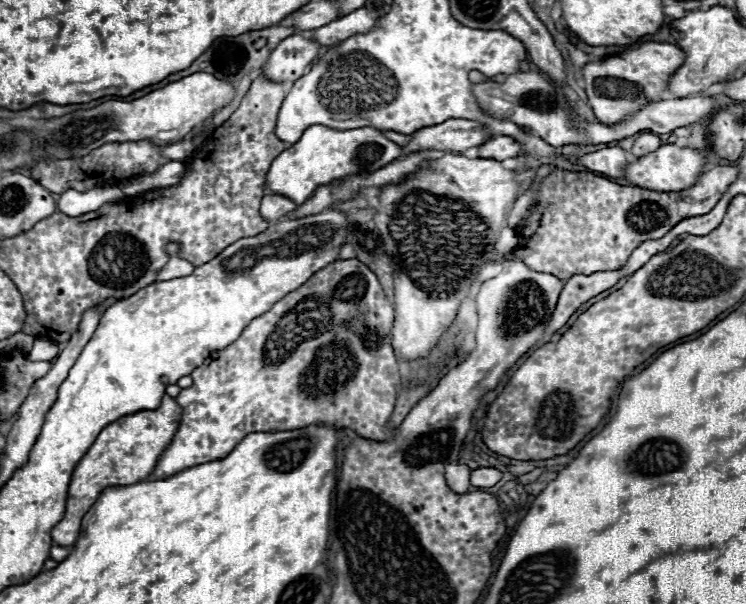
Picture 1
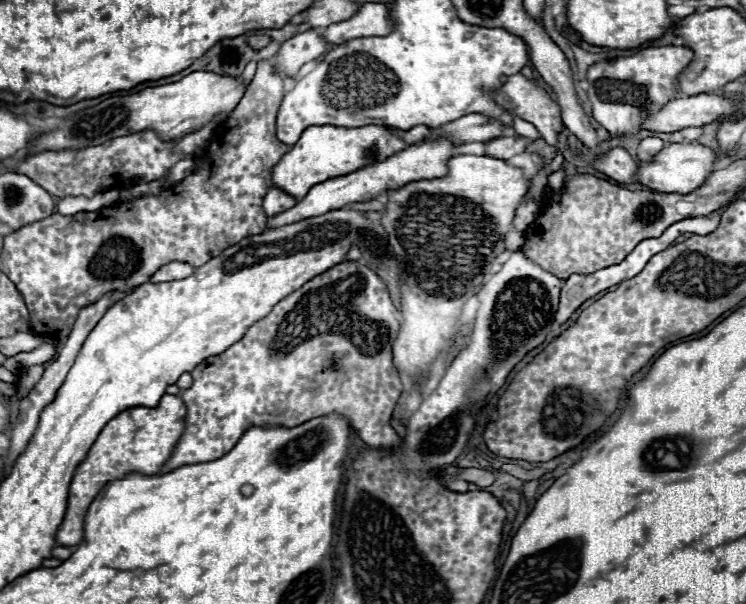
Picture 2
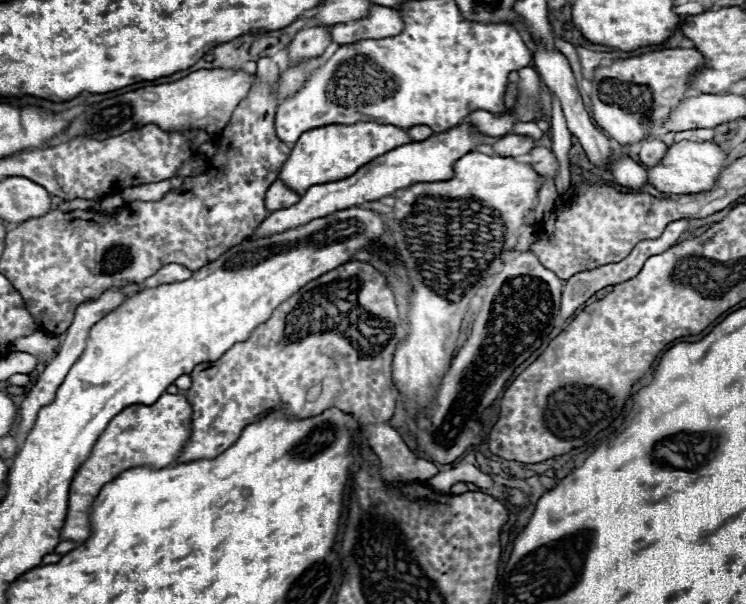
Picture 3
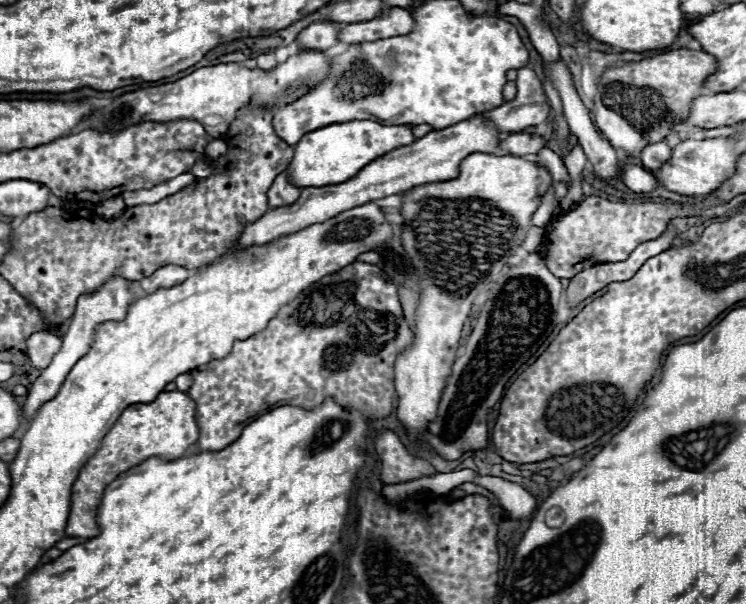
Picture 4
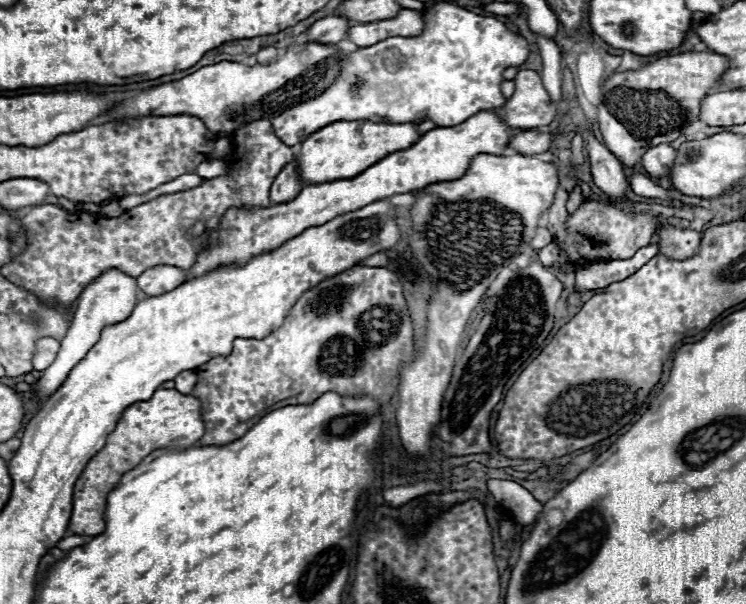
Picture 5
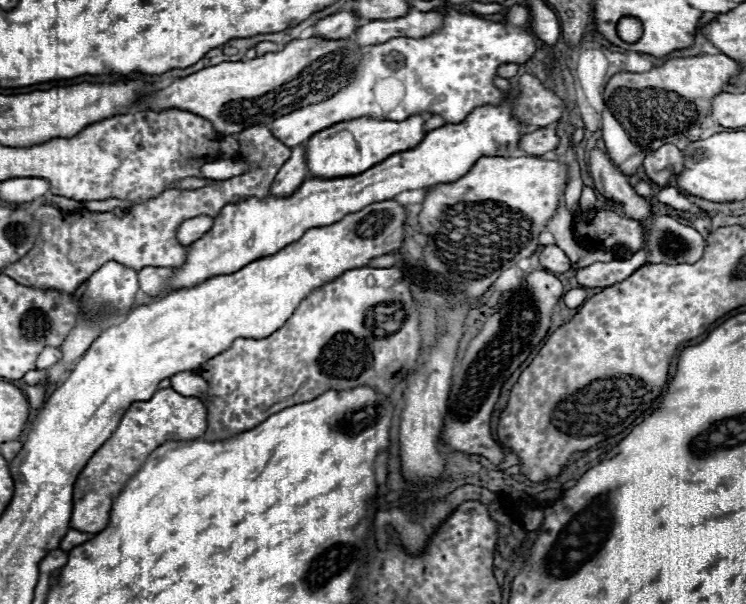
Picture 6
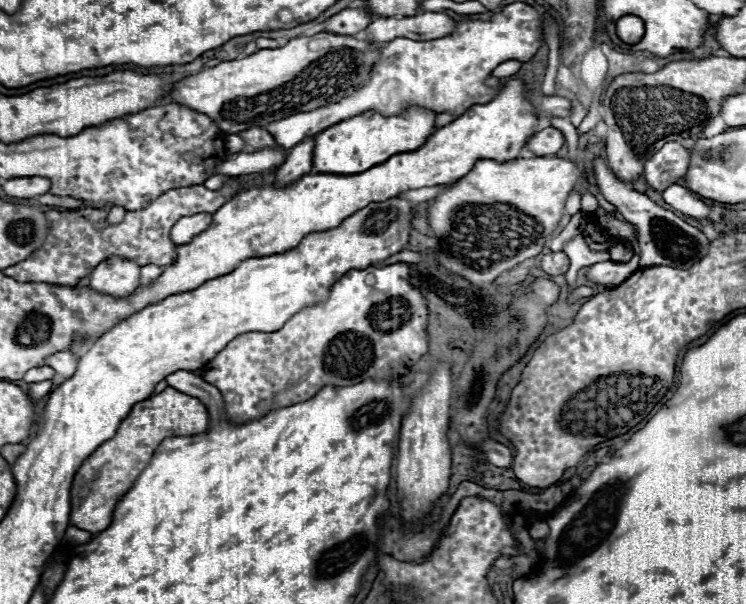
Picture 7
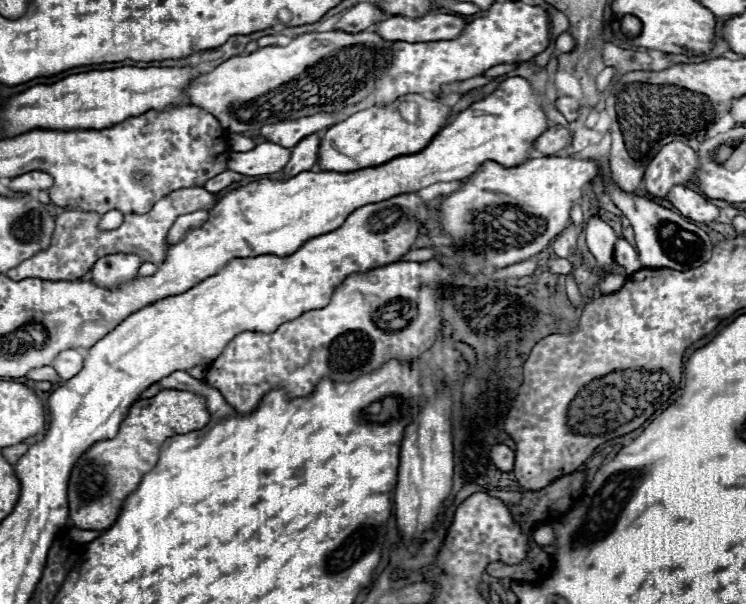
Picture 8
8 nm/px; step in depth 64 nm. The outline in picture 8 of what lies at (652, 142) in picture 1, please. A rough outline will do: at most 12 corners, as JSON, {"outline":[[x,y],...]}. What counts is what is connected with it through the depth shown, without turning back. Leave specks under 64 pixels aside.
{"outline":[[670,142],[646,168],[646,190],[666,198],[692,182],[696,152]]}

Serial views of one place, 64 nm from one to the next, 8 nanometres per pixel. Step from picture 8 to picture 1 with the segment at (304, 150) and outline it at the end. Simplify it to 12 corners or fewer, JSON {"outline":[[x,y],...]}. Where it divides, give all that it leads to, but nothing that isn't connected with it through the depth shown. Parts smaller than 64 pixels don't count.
{"outline":[[280,194],[262,198],[260,214],[276,222],[294,210],[296,204]]}

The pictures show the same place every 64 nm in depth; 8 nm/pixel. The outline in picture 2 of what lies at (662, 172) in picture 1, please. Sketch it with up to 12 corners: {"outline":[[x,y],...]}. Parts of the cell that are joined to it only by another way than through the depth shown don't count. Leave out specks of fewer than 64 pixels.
{"outline":[[666,144],[640,162],[636,180],[656,192],[692,192],[716,154],[700,144]]}

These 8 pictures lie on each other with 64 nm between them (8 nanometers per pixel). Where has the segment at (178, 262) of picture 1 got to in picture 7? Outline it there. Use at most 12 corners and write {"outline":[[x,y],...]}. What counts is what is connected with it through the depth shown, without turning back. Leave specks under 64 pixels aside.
{"outline":[[154,264],[140,270],[140,284],[152,284],[162,268]]}

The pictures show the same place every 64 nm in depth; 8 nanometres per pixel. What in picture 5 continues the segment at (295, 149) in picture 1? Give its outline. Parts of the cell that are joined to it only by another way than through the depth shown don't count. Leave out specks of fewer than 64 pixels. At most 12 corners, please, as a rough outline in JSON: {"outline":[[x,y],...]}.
{"outline":[[334,122],[296,154],[304,184],[348,180],[420,138],[418,124]]}

